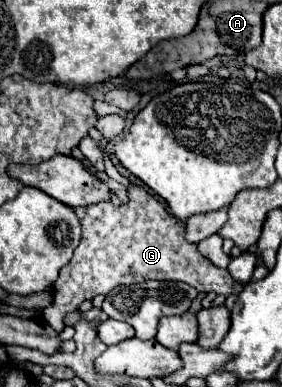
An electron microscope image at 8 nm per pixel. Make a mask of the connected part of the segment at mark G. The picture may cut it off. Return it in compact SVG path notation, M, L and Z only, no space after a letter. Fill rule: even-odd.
M130 187L128 197L130 201L120 207L114 207L112 203L96 203L74 209L82 223L82 241L76 247L74 257L62 267L60 277L54 283L52 307L46 307L42 311L44 319L56 331L64 329L64 315L76 311L82 301L96 295L106 295L118 285L160 279L184 281L192 285L198 293L232 293L234 279L230 277L230 273L210 263L198 253L194 243L186 241L186 223L180 223L174 215L170 215L164 205L142 187Z

